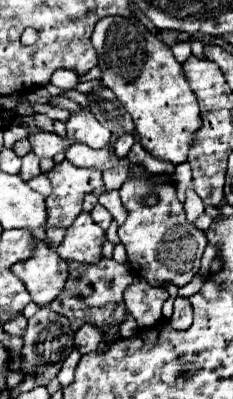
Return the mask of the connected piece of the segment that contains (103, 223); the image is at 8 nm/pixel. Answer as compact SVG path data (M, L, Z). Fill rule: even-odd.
M96 204L94 206L94 210L90 212L90 216L94 218L94 222L100 226L100 228L108 228L108 224L110 224L110 220L112 220L112 214L104 208L104 206L100 206L100 204Z

